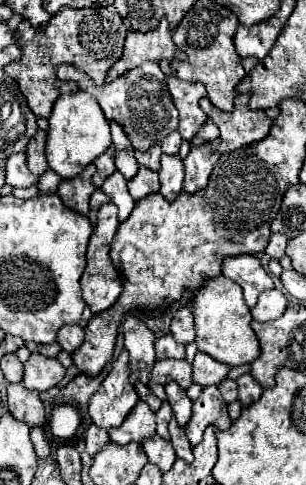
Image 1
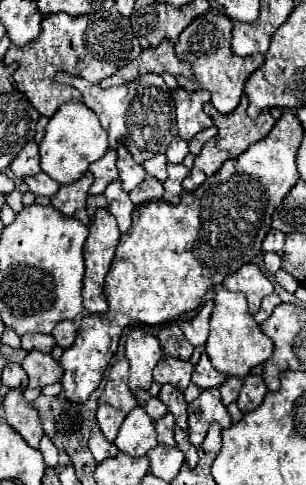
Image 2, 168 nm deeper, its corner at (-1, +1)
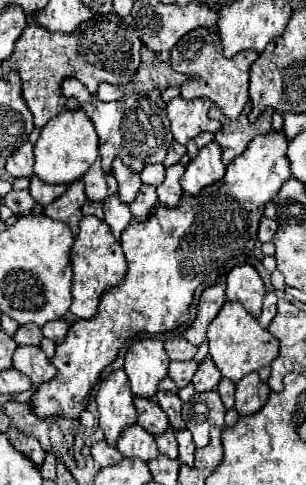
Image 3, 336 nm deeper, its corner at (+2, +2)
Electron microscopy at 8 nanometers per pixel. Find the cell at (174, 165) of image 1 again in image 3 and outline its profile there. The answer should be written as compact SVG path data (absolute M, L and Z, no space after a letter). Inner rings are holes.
M180 163L166 167L166 179L164 183L158 185L158 199L166 207L174 207L180 201L182 187L180 187L180 177L184 175L184 167Z

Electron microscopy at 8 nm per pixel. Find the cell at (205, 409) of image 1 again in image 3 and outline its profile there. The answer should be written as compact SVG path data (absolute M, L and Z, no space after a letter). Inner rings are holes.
M218 391L196 393L188 403L182 405L186 429L192 433L196 447L204 447L210 441L210 427L224 427L224 405Z

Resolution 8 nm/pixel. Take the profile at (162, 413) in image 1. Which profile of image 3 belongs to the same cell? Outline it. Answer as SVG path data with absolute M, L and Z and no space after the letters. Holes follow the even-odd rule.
M168 427L164 433L158 433L154 435L156 443L158 443L158 449L168 455L168 457L178 457L178 443L174 439L174 429Z

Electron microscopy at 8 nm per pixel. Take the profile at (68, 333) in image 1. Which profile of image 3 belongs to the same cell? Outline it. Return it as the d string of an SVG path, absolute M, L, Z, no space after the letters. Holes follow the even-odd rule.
M54 319L54 321L48 321L44 327L42 327L42 331L44 331L44 337L46 339L52 339L56 345L64 339L64 335L66 335L66 331L68 331L68 323L64 321L64 319Z

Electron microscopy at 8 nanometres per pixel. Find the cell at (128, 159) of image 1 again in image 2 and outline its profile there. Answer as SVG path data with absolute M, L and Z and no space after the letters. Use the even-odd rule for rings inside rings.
M119 144L117 148L117 168L119 168L119 174L121 174L121 184L123 184L123 190L125 192L131 192L135 186L141 184L141 180L145 178L145 170L141 164L133 162L131 154L127 152L127 148L123 144Z

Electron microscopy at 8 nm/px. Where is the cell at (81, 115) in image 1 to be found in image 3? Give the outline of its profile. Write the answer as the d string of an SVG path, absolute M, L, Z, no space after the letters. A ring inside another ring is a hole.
M84 109L64 111L52 117L34 143L34 175L44 183L72 183L80 179L98 159L98 135Z

